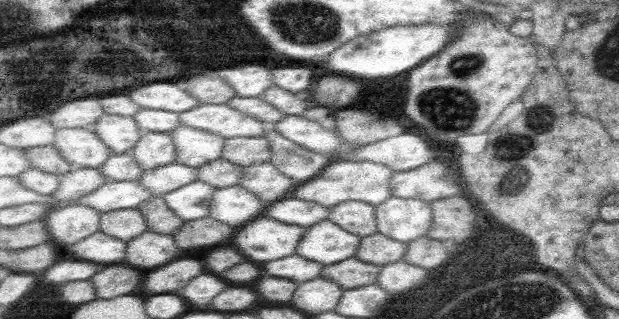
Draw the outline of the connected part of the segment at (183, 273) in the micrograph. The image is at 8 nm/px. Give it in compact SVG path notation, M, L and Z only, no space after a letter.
M182 258L148 272L140 286L146 294L174 293L174 290L182 288L188 280L204 273L202 262L198 262L196 258Z

